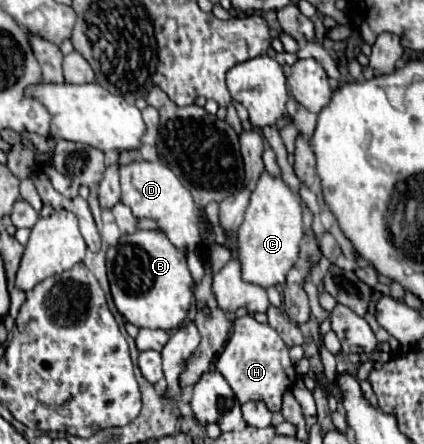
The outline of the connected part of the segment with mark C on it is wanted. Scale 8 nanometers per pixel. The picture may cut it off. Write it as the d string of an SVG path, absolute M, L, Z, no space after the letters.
M267 172L261 174L257 188L249 198L245 218L237 230L237 258L241 262L241 278L261 288L277 286L285 282L287 272L293 268L299 244L303 238L301 198L295 194L283 178L273 178Z

